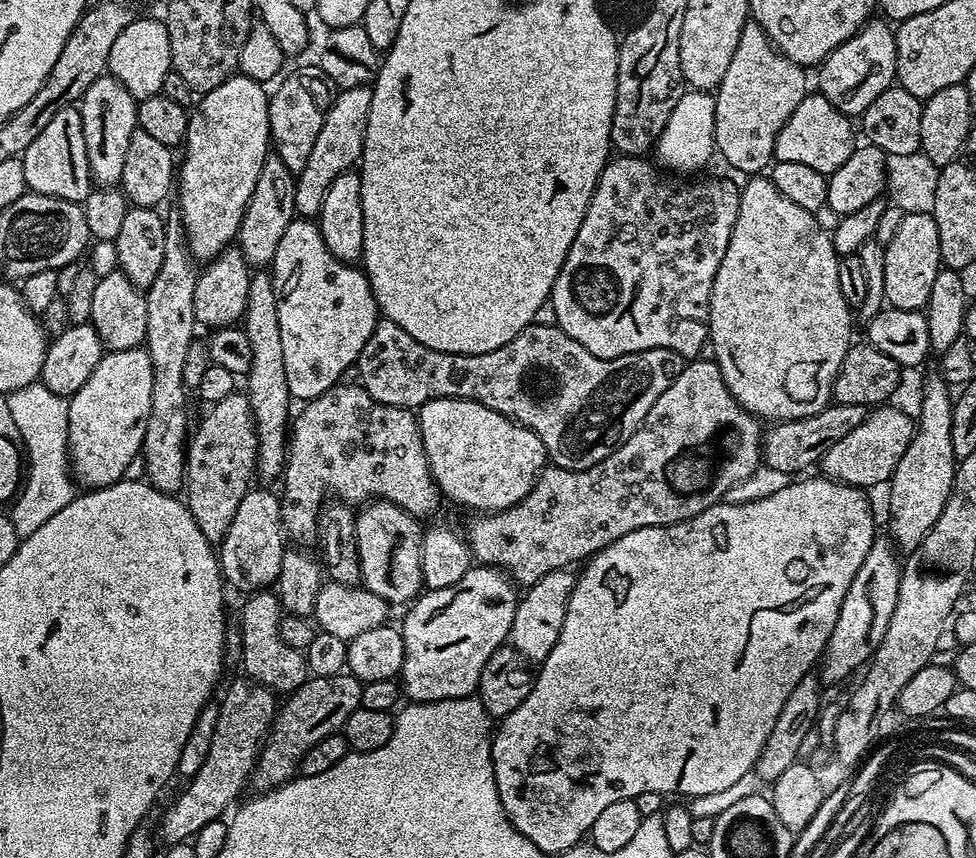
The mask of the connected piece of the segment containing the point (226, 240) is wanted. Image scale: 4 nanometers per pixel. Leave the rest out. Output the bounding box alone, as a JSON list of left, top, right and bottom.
[178,74,270,262]

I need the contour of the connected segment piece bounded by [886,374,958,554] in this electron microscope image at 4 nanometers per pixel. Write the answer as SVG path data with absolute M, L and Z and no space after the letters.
M935 375L924 380L924 389L920 392L920 420L918 416L915 421L916 433L912 435L910 446L906 446L906 454L898 458L898 466L894 466L894 474L886 488L888 512L892 515L890 539L904 554L922 546L922 538L930 534L942 510L946 510L956 477L958 458L954 454L954 442L950 442L954 396L948 393L950 385L943 375Z

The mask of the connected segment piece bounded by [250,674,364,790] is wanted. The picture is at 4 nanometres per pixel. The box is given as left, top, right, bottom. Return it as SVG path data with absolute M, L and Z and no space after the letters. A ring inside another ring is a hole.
M339 674L332 677L313 675L300 689L291 693L288 700L279 705L272 731L260 749L260 757L256 760L256 771L250 781L256 790L271 790L288 783L297 775L300 760L314 746L314 742L322 742L330 734L341 731L348 715L360 707L363 683L351 674Z

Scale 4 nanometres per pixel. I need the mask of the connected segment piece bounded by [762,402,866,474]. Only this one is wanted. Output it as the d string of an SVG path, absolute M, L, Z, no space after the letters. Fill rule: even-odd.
M829 403L818 414L798 418L797 420L781 420L775 425L776 432L772 432L763 437L762 440L762 460L763 463L774 466L774 470L782 470L789 474L804 474L809 471L808 467L812 463L823 461L826 450L834 446L854 426L858 426L864 421L866 415L865 405L850 406L849 404ZM796 472L796 473L795 473Z

